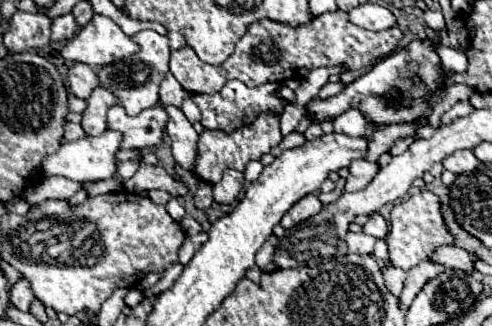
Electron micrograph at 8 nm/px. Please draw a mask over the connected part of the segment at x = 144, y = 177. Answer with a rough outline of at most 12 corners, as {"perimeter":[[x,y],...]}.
{"perimeter":[[146,166],[124,188],[134,194],[160,188],[174,198],[188,194],[164,168]]}

